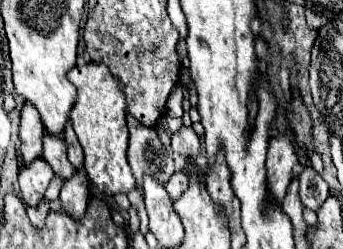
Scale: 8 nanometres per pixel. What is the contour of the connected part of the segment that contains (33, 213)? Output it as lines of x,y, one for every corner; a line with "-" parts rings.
42,199
42,203
38,203
38,207
28,207
28,217
32,221
32,225
36,227
42,227
44,225
44,219
48,215
50,207
48,207
48,199

